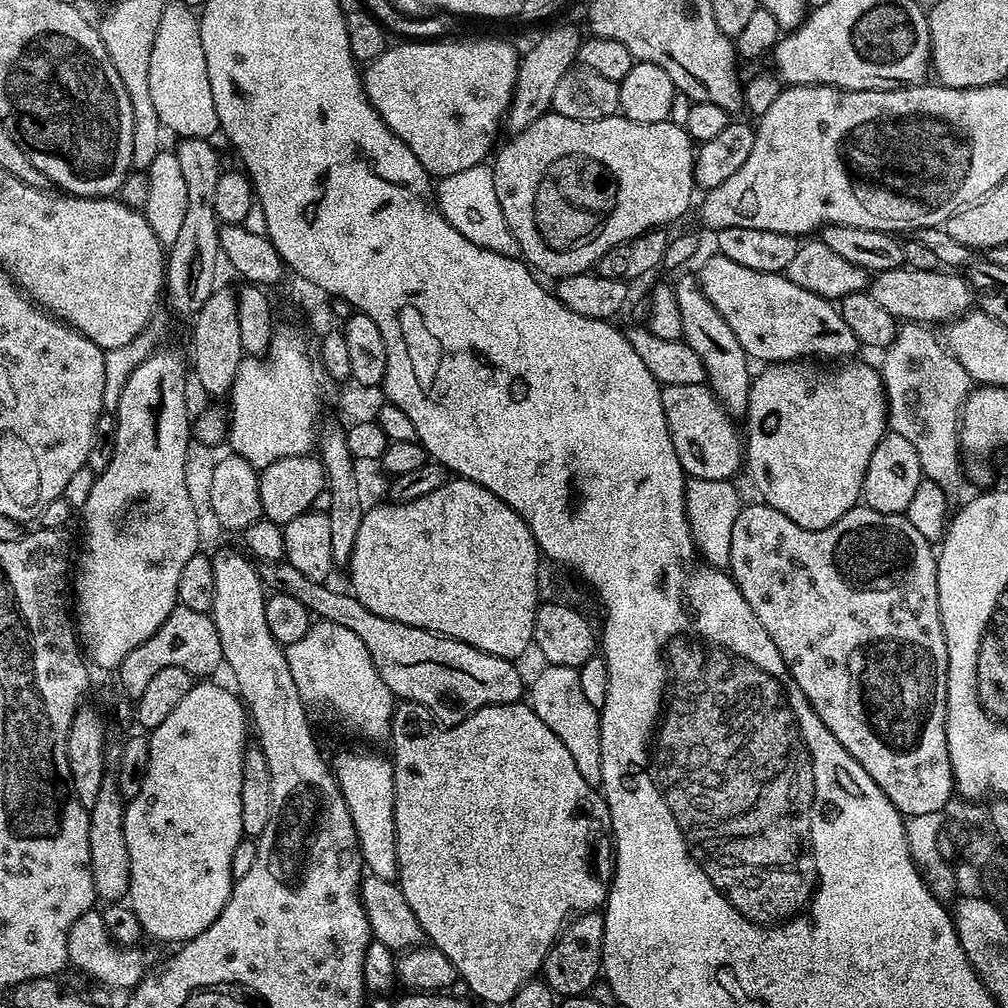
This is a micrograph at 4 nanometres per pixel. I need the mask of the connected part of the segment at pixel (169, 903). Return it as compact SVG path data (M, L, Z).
M208 682L193 683L190 694L162 718L157 728L151 729L148 736L150 746L150 758L146 766L146 774L142 782L142 790L134 799L127 801L124 810L124 829L126 830L126 851L130 854L130 886L126 897L127 903L138 914L138 922L144 928L144 936L153 936L156 940L165 940L171 946L179 946L193 940L202 930L206 930L222 914L226 902L232 893L233 879L230 870L230 858L234 858L234 846L244 836L242 830L242 762L244 750L249 747L248 732L250 736L250 716L246 711L246 705L239 695L231 687L223 688L220 684L204 684Z

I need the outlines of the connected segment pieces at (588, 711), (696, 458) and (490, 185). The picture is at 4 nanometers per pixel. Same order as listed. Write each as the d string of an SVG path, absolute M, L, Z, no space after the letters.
M570 666L541 667L541 672L530 680L530 703L534 714L554 730L558 742L566 746L574 766L578 766L582 778L594 786L600 784L602 774L602 738L600 737L600 714L597 708L590 706L590 701L582 694L582 682L577 669Z
M707 383L694 386L666 384L660 393L670 442L674 442L674 454L678 454L684 473L694 480L732 480L746 460L742 432L736 429L737 421L720 405Z
M487 163L462 170L462 174L443 177L434 191L441 214L450 226L454 226L454 230L458 230L458 234L470 238L474 246L494 250L494 254L520 256L518 238L514 238L510 226L506 226L506 218L502 218L502 206L498 206L498 194L494 194L494 174Z

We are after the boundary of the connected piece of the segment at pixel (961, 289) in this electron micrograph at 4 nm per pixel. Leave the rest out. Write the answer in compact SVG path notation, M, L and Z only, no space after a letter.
M901 266L894 270L877 272L871 277L870 291L874 302L883 306L897 322L935 326L957 320L974 304L974 291L969 281L956 270L914 270Z

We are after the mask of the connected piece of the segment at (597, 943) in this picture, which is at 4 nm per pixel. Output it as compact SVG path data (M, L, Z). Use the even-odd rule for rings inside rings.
M582 912L573 915L565 923L561 933L548 951L542 969L543 983L552 989L557 997L582 996L593 991L602 976L602 942L604 941L604 913Z

